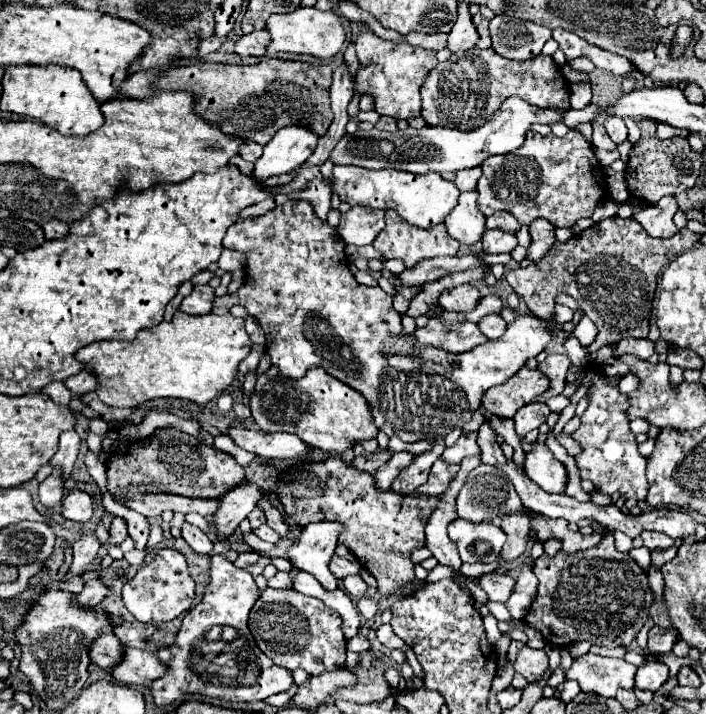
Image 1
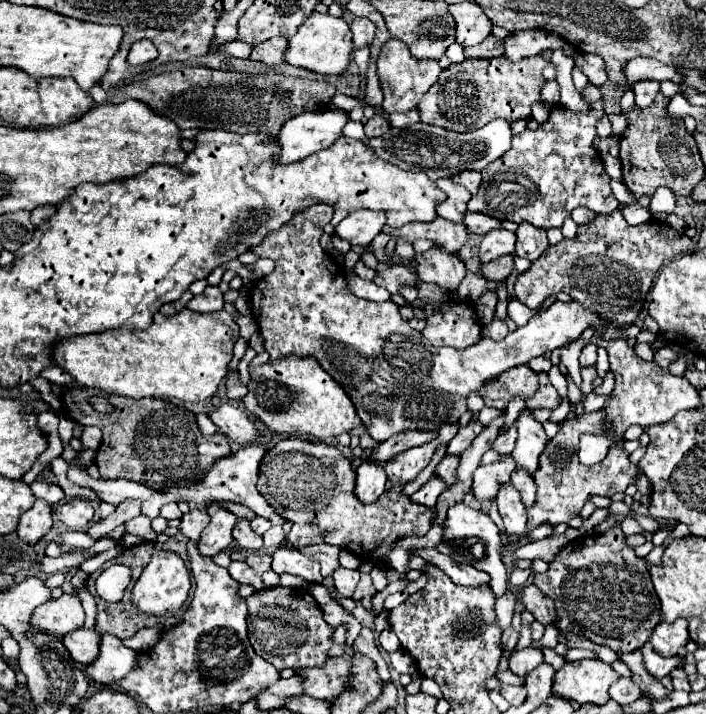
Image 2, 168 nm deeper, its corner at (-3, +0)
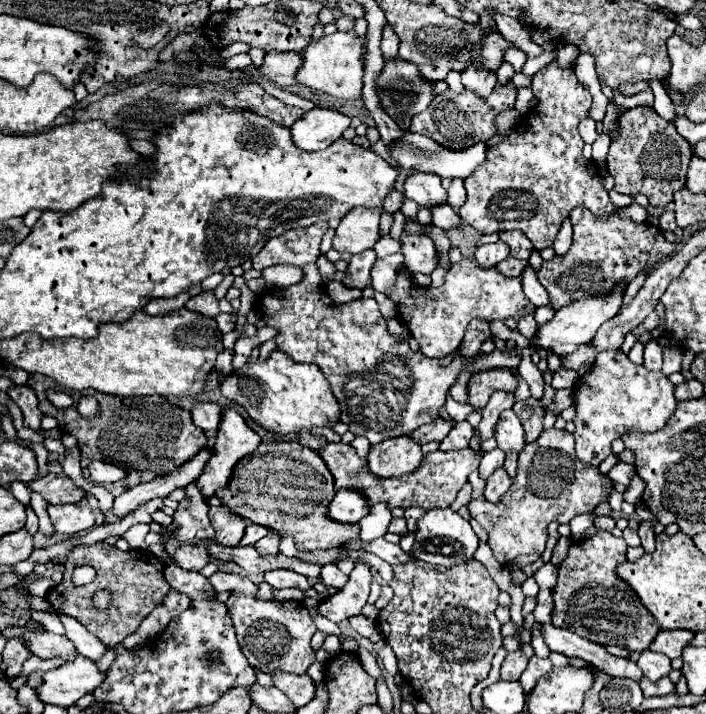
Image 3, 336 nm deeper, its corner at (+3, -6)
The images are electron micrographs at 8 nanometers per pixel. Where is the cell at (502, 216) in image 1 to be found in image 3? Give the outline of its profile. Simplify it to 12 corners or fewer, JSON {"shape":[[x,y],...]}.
{"shape":[[449,204],[431,208],[433,226],[461,228],[461,218]]}

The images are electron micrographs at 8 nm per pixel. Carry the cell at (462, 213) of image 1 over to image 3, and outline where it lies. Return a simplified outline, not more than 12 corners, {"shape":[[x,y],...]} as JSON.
{"shape":[[413,172],[405,196],[425,208],[447,204],[435,174]]}

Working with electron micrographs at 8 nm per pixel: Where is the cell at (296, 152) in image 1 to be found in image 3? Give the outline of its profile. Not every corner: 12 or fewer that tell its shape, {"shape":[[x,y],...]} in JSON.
{"shape":[[315,108],[293,126],[303,152],[331,146],[349,128],[349,118]]}

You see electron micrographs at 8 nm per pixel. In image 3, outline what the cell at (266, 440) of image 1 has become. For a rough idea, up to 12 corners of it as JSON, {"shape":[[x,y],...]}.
{"shape":[[203,402],[191,410],[193,424],[217,432],[223,408]]}

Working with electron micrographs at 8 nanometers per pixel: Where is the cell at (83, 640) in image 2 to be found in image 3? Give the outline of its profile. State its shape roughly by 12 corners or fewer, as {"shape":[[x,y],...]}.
{"shape":[[7,628],[3,636],[23,636],[39,658],[73,660],[79,652],[67,636],[47,630]]}

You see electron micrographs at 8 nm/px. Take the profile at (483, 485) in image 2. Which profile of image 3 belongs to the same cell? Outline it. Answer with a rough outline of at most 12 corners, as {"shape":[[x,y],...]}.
{"shape":[[499,448],[485,452],[479,466],[481,478],[503,466],[505,454]]}

